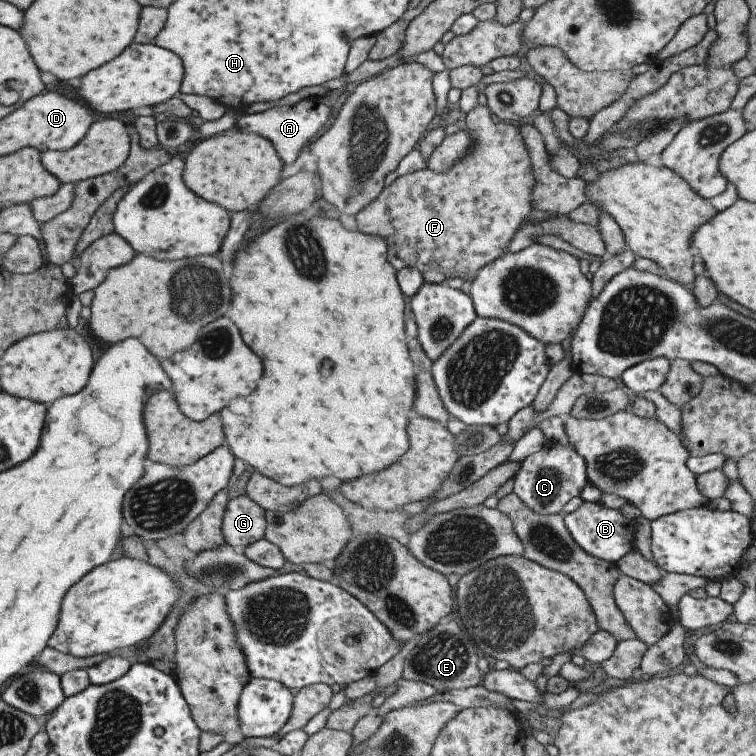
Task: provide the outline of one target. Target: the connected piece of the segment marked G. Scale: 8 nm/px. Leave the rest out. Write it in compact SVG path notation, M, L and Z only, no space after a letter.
M246 495L228 500L221 520L221 536L235 550L243 550L249 544L263 539L265 511Z

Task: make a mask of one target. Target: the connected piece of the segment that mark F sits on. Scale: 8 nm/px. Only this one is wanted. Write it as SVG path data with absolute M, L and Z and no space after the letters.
M476 105L466 114L465 130L473 144L463 158L449 166L447 172L437 174L423 169L398 176L355 215L358 232L385 242L387 260L395 271L413 266L421 275L427 270L439 270L449 276L477 272L508 250L509 240L525 222L527 214L532 210L529 208L529 190L533 188L535 180L529 156L517 127L493 124L490 114L485 105Z

